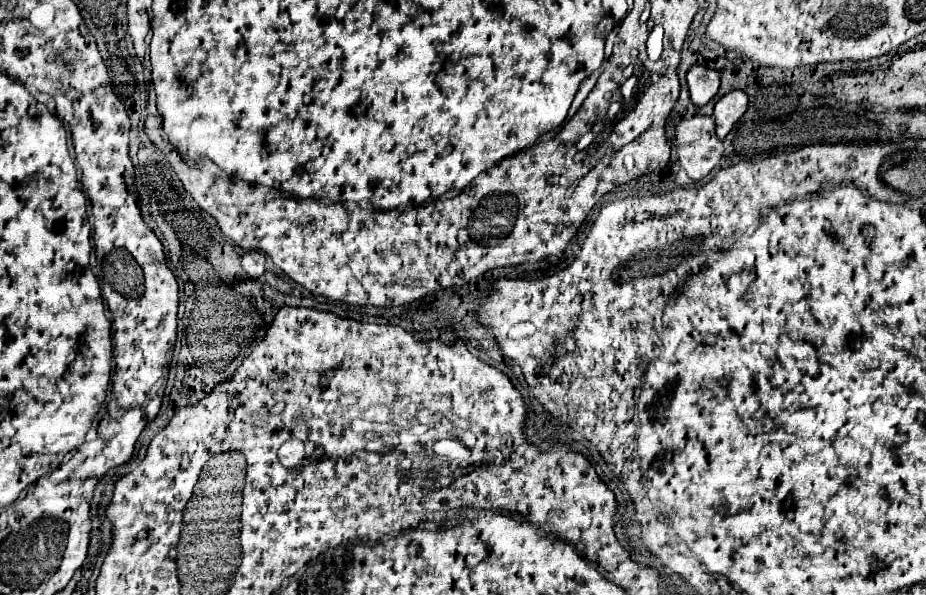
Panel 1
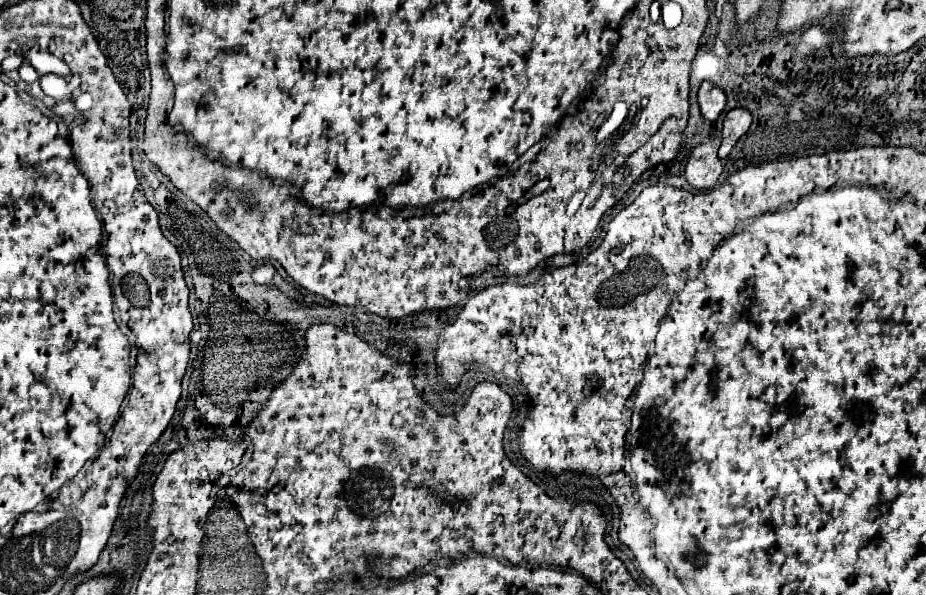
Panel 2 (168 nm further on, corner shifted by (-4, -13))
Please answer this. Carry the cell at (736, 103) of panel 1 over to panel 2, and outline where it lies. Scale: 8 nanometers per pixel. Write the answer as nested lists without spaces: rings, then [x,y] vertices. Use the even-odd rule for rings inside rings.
[[[734,108],[726,114],[724,126],[722,126],[722,144],[718,150],[720,158],[726,158],[730,154],[730,150],[734,148],[738,138],[748,132],[750,124],[752,124],[752,116],[746,108]]]

